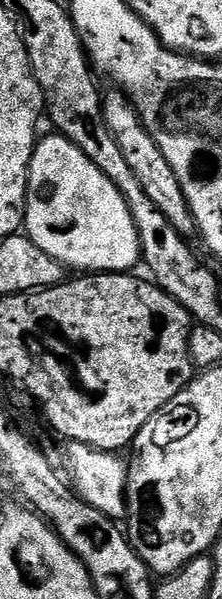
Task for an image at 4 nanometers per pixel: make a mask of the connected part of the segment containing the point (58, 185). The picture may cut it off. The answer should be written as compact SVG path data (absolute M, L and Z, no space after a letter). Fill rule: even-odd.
M50 132L50 135L47 136L46 139L43 137L41 141L37 143L34 147L34 155L32 156L32 160L30 161L30 175L28 176L28 180L26 181L26 217L24 219L24 230L25 233L29 236L31 240L36 244L36 248L40 248L44 252L48 252L48 256L52 256L58 262L62 263L63 267L69 268L70 266L74 270L74 272L130 272L135 268L134 265L139 265L140 259L142 257L142 245L140 244L140 240L138 239L138 233L136 232L136 224L132 220L132 212L128 208L128 204L124 200L124 196L121 192L116 188L116 184L112 184L112 180L108 180L108 176L104 172L100 172L100 168L96 168L96 164L92 164L92 160L88 160L88 156L84 156L84 152L80 152L80 148L76 148L76 144L72 144L72 140L68 140L63 136L63 134L59 134L57 132Z

